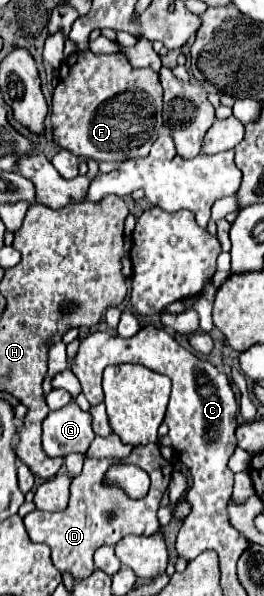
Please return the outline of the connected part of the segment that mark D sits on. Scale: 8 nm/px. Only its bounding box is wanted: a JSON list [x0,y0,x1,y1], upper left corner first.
[24,444,174,578]

